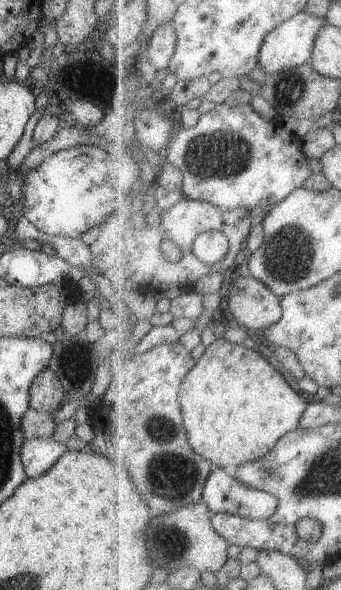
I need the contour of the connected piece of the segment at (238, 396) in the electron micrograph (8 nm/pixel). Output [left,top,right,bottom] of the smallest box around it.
[182,339,310,470]

